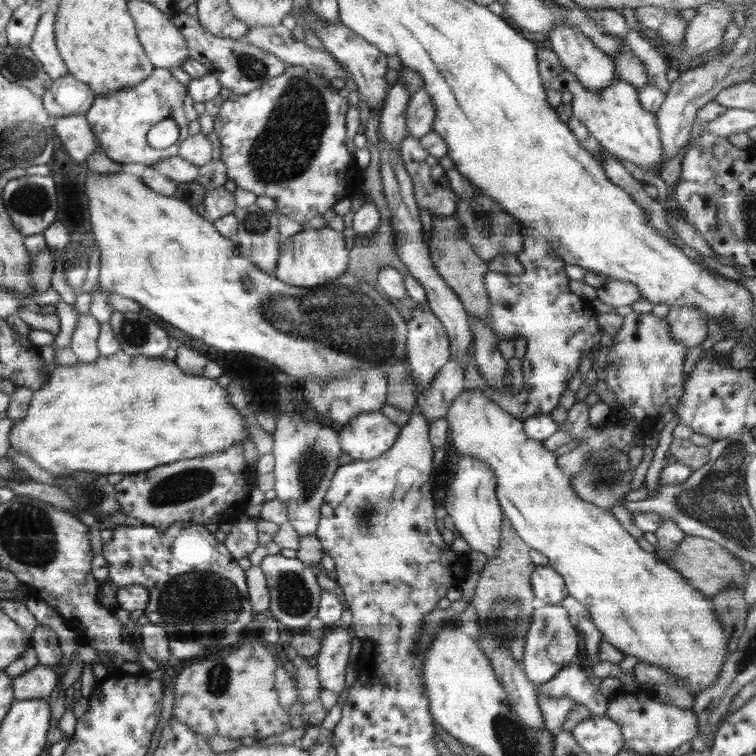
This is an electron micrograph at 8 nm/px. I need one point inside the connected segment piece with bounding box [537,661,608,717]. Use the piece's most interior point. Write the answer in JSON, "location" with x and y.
{"location":[572,682]}

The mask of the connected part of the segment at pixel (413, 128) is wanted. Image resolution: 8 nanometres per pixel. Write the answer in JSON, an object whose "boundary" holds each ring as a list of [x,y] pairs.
{"boundary":[[[423,88],[410,96],[406,107],[406,128],[413,138],[420,139],[434,128],[434,102]]]}

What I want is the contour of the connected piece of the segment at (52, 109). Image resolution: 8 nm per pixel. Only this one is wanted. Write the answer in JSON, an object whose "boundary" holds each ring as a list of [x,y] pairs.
{"boundary":[[[71,74],[53,79],[48,90],[41,96],[48,114],[58,116],[84,115],[96,98],[94,91]]]}

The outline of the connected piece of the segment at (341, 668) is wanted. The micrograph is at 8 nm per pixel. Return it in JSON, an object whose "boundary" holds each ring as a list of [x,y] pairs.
{"boundary":[[[339,622],[328,630],[326,638],[321,642],[321,650],[317,656],[317,674],[322,690],[340,693],[345,688],[345,673],[350,660],[352,636],[346,626]]]}

